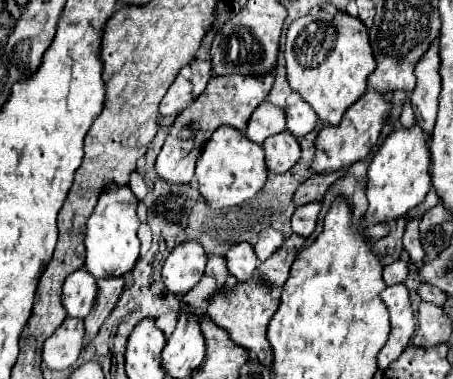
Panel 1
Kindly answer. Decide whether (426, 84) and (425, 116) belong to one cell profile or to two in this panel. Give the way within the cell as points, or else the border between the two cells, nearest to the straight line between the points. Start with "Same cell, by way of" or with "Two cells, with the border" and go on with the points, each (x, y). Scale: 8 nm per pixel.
Same cell, by way of (430, 96)

